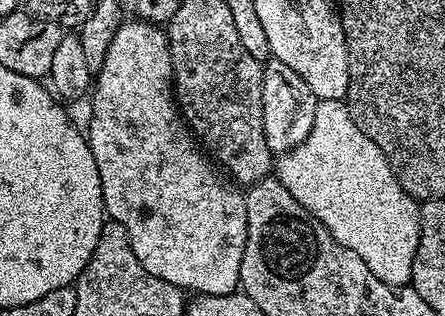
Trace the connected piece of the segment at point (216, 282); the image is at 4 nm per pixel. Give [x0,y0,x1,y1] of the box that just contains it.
[85,21,247,295]

